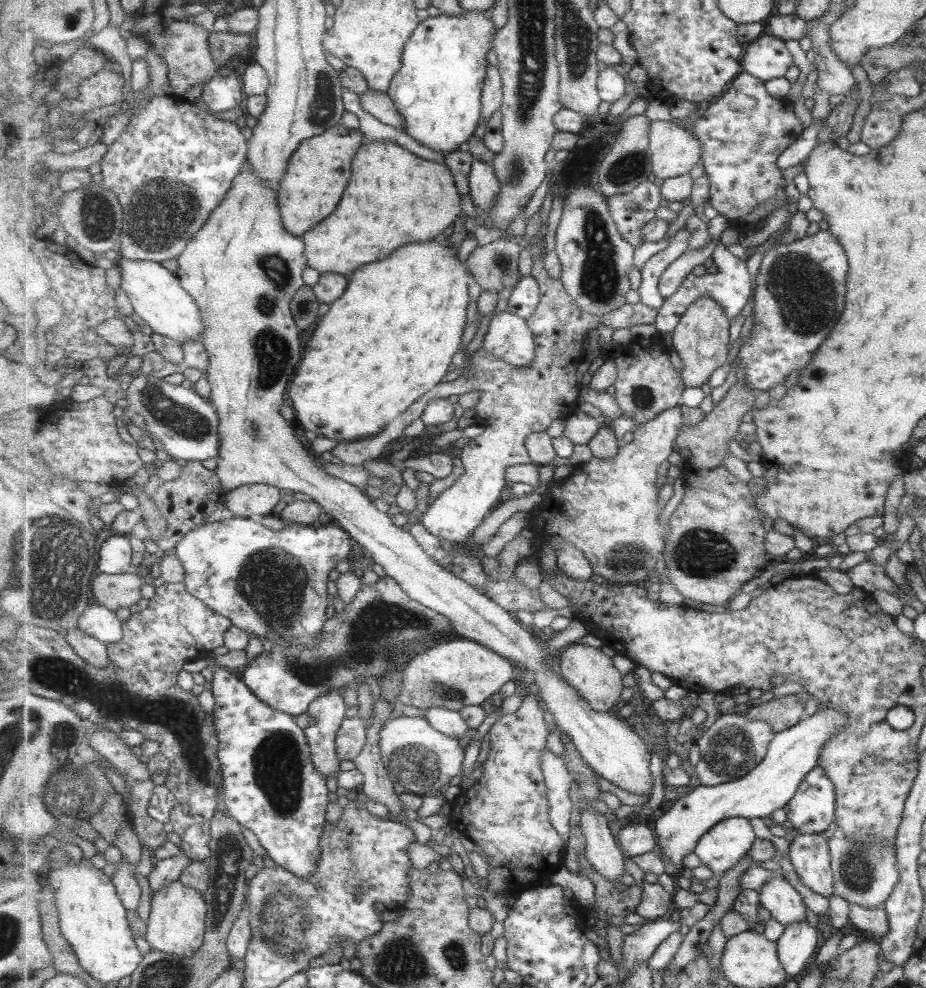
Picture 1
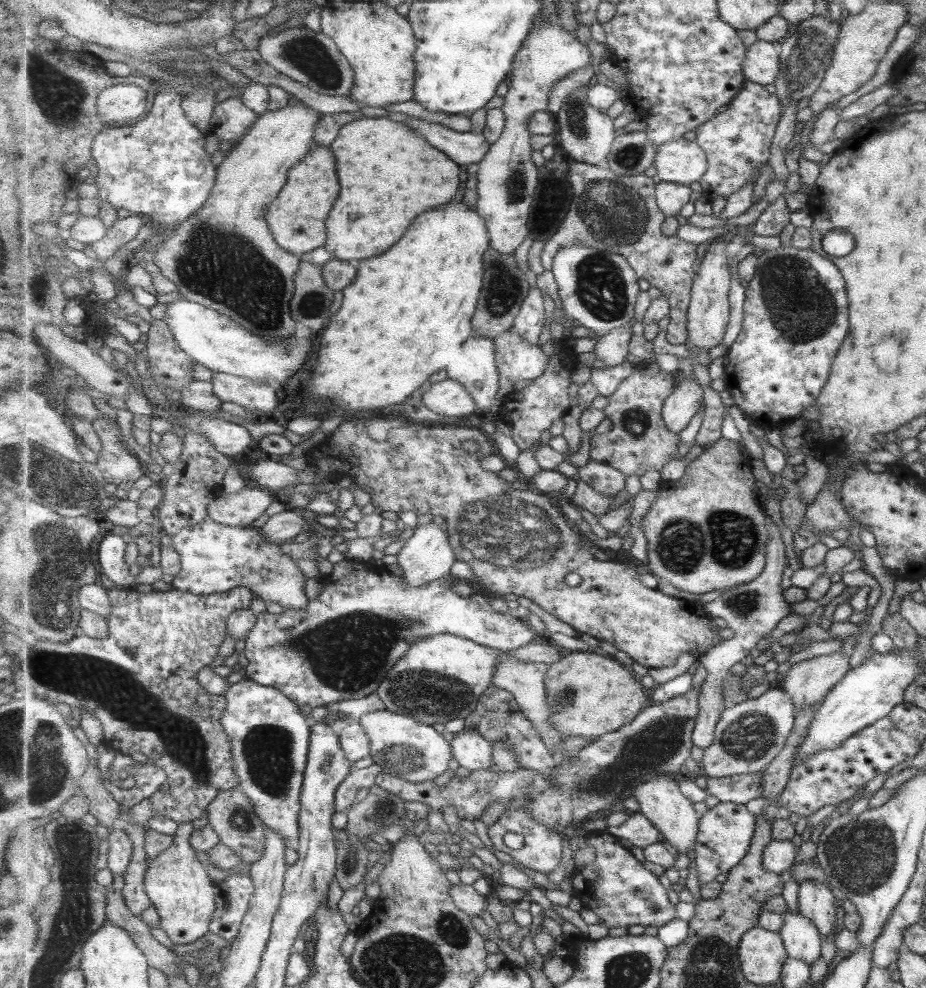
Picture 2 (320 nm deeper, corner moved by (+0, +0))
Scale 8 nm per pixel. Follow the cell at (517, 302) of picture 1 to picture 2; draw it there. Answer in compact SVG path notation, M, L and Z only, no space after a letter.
M531 288L523 304L520 314L514 323L514 329L519 332L520 336L525 338L529 344L540 346L539 338L543 334L545 326L545 298L539 288Z

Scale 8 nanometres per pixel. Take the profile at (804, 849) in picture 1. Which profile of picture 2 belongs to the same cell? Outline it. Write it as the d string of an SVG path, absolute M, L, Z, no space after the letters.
M825 882L799 883L799 911L820 929L822 938L835 934L835 908L839 905Z

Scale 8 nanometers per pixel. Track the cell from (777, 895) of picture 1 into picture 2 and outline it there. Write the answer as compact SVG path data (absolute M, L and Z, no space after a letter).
M788 910L785 916L785 924L779 933L783 937L788 955L809 965L815 964L821 958L823 938L820 929L799 910L796 913Z

